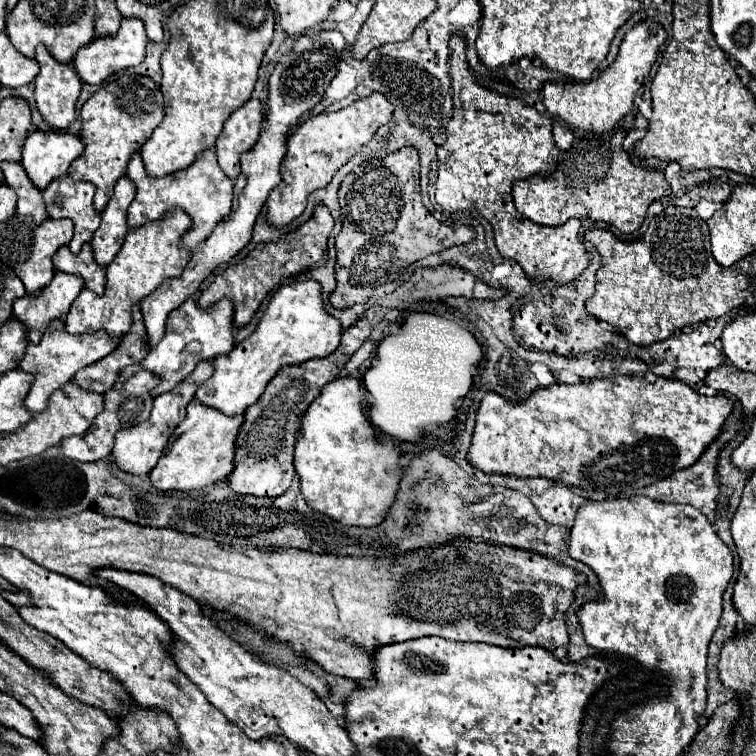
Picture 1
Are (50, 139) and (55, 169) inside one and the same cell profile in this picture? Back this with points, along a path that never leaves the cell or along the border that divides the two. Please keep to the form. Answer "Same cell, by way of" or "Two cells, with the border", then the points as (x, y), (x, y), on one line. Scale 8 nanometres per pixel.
Same cell, by way of (53, 154)

